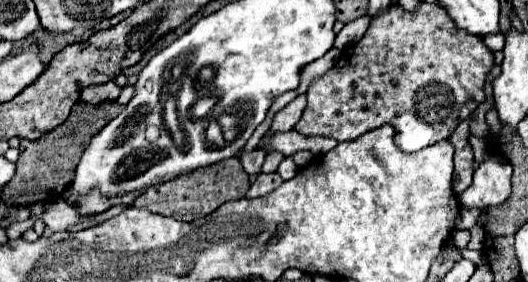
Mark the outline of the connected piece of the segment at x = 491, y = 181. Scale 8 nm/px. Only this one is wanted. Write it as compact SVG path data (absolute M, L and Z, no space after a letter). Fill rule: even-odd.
M488 159L478 165L474 171L472 185L458 195L462 207L466 209L486 209L492 205L502 205L510 197L510 177L512 167L498 163L496 159Z

